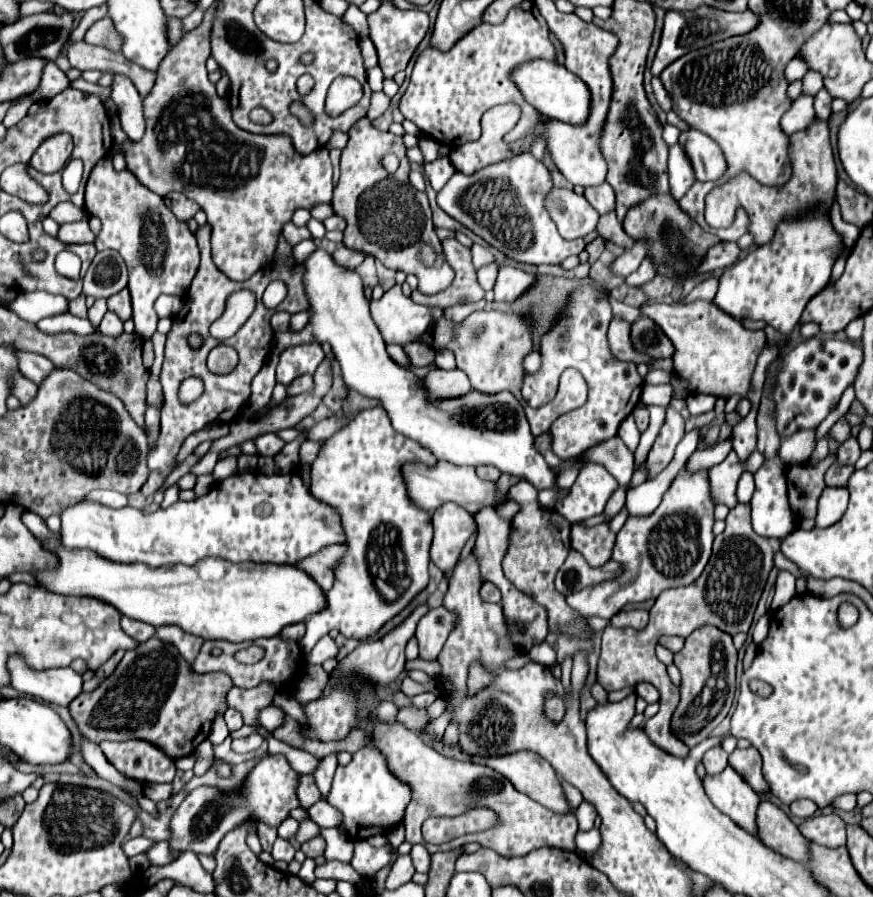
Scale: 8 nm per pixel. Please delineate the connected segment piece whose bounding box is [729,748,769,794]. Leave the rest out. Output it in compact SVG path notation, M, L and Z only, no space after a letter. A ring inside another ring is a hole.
M737 748L733 754L729 754L729 766L743 776L743 780L757 792L757 794L765 794L769 792L767 782L761 774L761 756L755 748L747 748L741 750Z

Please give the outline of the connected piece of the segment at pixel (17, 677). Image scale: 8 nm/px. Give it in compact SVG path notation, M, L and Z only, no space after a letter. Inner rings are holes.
M13 654L7 660L7 670L11 676L11 688L21 694L31 694L39 700L69 706L71 700L81 694L83 680L71 668L49 668L43 672L33 672L23 656Z

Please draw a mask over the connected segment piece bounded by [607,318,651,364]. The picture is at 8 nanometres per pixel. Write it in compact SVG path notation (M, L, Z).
M613 318L611 324L609 324L609 330L607 330L607 342L609 342L609 348L613 350L613 356L619 358L619 360L625 360L625 362L647 362L651 364L651 358L649 356L643 356L641 352L637 352L631 344L631 338L629 338L629 328L631 324L623 318Z

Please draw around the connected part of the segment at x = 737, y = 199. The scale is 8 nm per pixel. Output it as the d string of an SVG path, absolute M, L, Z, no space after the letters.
M815 118L805 130L789 136L789 160L791 160L791 178L783 186L763 186L745 172L739 172L729 182L715 186L707 194L707 214L717 214L717 220L713 220L713 224L729 226L737 206L743 206L749 216L749 234L753 234L755 244L761 246L771 240L777 224L783 218L793 218L797 212L803 212L805 208L811 208L821 200L827 202L827 206L831 206L835 184L837 184L837 172L835 172L831 142L829 142L829 128L825 120Z

